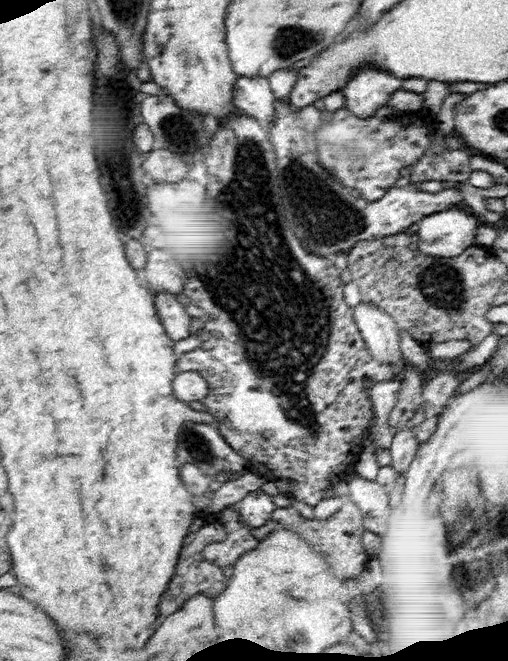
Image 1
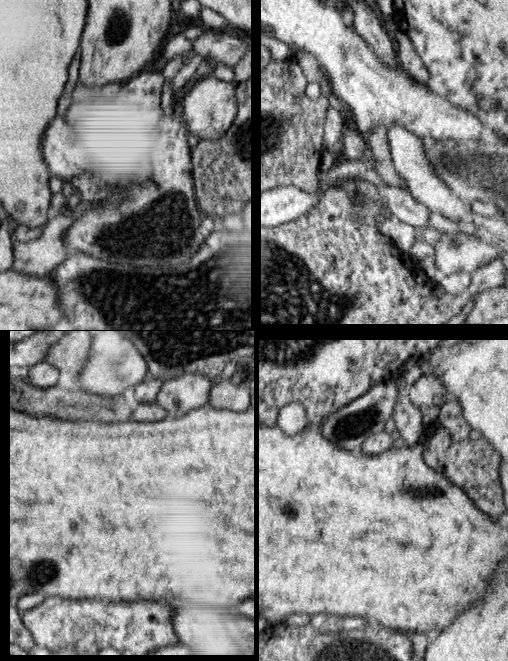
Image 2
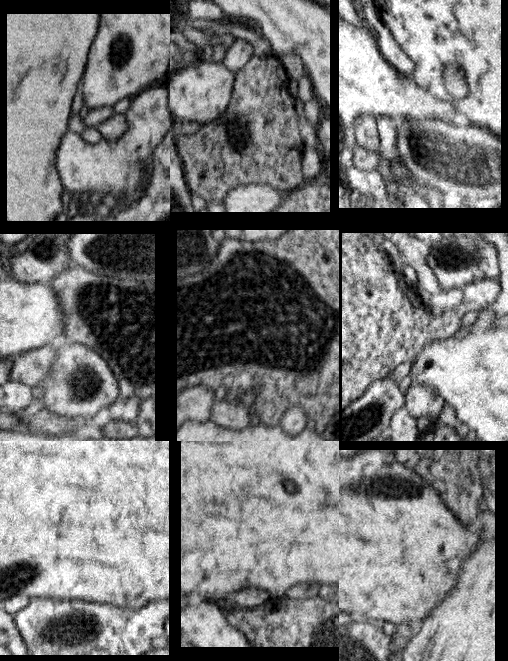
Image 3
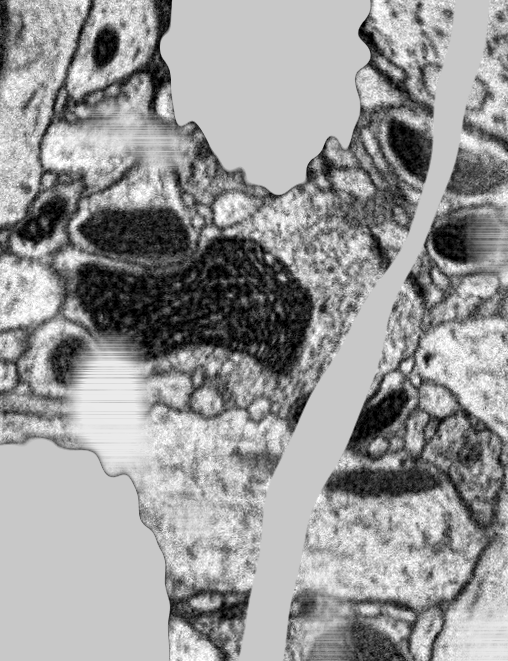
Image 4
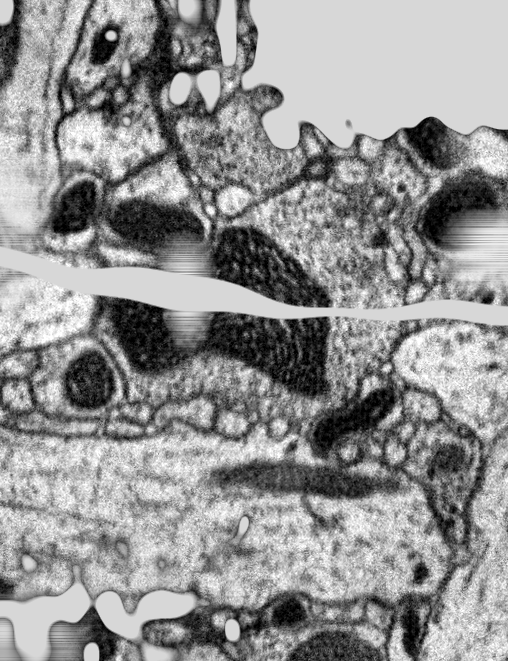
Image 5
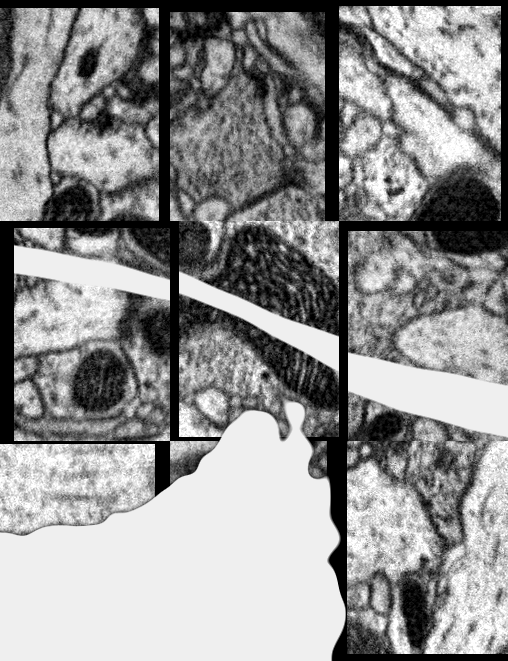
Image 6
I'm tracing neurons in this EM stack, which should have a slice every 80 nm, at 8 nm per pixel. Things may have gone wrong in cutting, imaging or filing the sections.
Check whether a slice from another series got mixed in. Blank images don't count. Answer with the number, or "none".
none

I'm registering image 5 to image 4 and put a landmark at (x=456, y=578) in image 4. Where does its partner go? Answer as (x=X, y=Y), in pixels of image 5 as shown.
(x=439, y=589)

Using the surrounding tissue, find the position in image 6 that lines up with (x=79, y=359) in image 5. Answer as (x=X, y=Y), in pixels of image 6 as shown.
(x=93, y=361)

